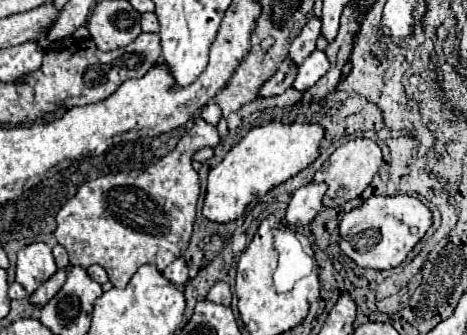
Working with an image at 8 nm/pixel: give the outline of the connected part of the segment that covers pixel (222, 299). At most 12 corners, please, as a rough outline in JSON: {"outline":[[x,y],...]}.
{"outline":[[224,281],[210,287],[208,301],[230,305],[232,293]]}

